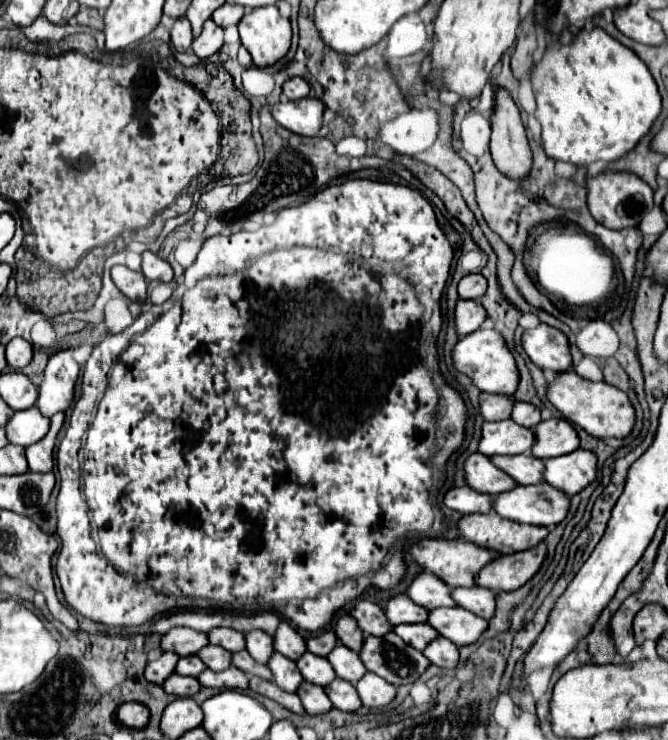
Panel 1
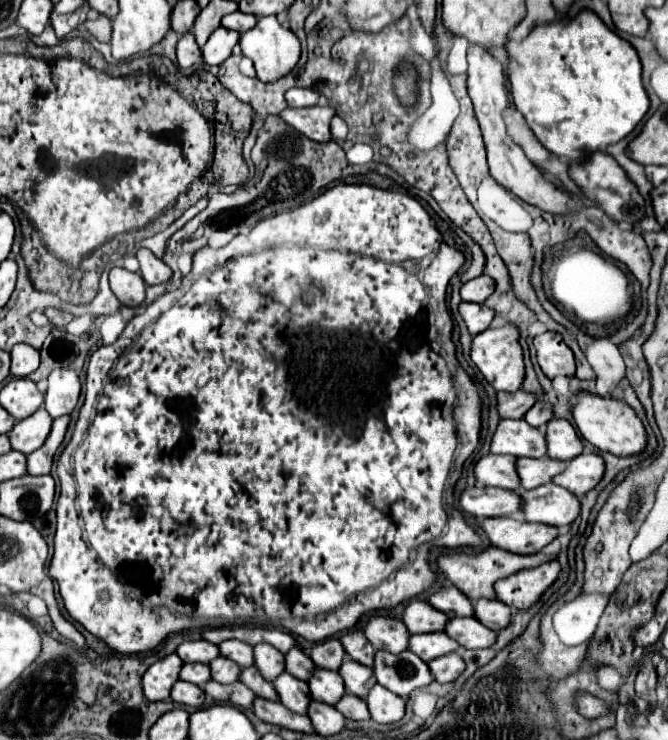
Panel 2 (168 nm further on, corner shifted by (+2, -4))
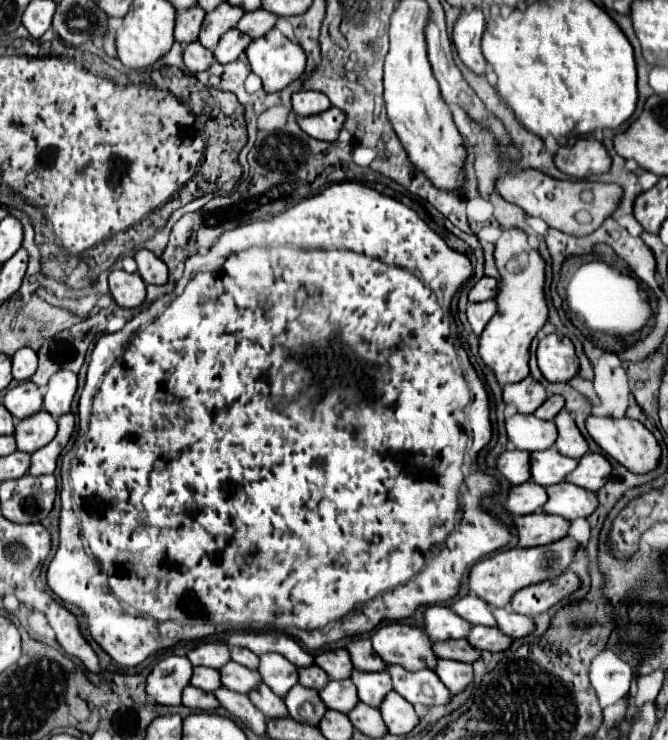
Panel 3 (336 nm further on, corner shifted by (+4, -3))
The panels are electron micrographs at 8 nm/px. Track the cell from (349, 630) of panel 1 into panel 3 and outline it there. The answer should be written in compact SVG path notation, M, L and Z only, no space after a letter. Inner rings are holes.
M355 639L355 641L351 641L347 645L347 651L349 651L357 671L373 673L373 671L385 671L385 667L387 667L383 663L383 659L373 651L369 639Z

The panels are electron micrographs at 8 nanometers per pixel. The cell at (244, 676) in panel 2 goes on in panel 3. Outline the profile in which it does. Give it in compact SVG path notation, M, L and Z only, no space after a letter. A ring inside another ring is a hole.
M261 685L257 691L251 691L249 699L267 719L281 719L287 713L287 707L279 695L275 695L267 685Z

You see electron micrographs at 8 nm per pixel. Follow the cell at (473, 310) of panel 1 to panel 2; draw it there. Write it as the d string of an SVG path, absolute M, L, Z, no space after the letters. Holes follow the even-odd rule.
M461 302L461 304L459 304L459 314L461 314L461 318L465 320L467 330L469 330L471 336L487 330L489 322L491 322L493 316L495 316L487 306L483 306L483 304L473 304L473 302Z

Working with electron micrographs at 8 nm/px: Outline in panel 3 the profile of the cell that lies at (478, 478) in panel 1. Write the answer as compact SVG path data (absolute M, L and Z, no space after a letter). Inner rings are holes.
M507 449L501 453L497 459L497 469L499 473L511 481L513 485L521 485L531 479L531 465L529 465L529 451L519 451L519 449Z

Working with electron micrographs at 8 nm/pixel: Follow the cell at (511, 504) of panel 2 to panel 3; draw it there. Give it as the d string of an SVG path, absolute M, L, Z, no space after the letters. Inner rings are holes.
M527 481L523 485L515 485L505 501L505 509L509 509L513 515L529 515L539 511L547 503L547 491L545 487Z

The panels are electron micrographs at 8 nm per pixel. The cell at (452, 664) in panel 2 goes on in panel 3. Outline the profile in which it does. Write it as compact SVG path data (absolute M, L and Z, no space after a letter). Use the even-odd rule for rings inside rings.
M439 659L435 673L445 683L445 687L451 691L451 695L465 691L465 687L473 681L473 667L469 663L461 663L461 661Z

